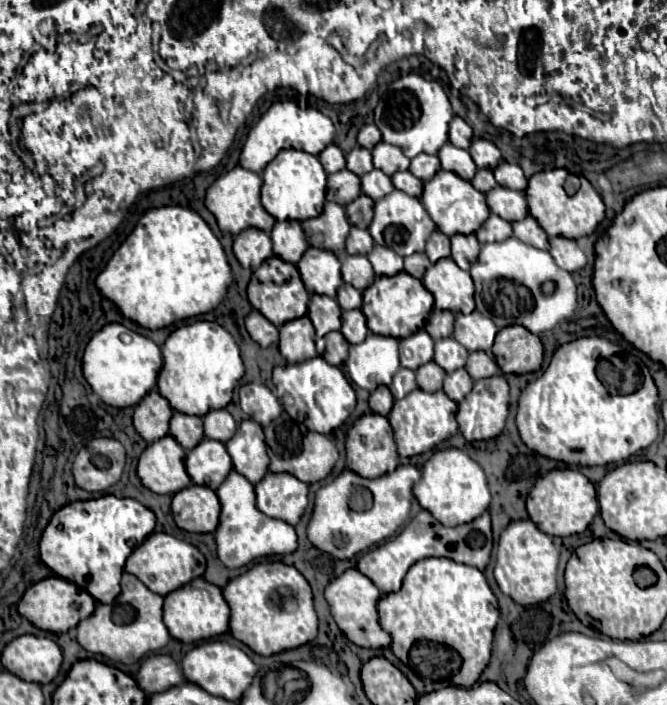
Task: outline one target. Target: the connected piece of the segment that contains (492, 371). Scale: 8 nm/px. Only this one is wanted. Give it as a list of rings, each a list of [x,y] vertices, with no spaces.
[[[478,350],[478,352],[470,352],[470,358],[466,362],[466,370],[474,380],[480,378],[488,378],[488,376],[496,376],[500,372],[500,368],[496,366],[494,358],[488,356],[486,352]]]

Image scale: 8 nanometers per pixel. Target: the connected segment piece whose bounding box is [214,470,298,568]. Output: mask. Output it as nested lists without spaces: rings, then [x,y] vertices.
[[[232,470],[232,474],[228,474],[228,478],[222,482],[216,494],[222,504],[222,512],[220,512],[220,524],[214,536],[218,544],[218,558],[226,568],[240,568],[260,556],[288,554],[296,550],[298,538],[296,538],[294,528],[288,522],[268,518],[256,508],[254,486],[242,474]]]

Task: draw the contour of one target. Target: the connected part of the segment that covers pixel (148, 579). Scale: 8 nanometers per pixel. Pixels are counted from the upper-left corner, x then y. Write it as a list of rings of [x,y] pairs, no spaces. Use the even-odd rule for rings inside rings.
[[[154,532],[146,538],[144,544],[140,544],[130,554],[124,570],[134,574],[136,578],[140,578],[140,582],[144,582],[144,586],[148,586],[148,590],[152,590],[160,596],[166,596],[172,590],[188,584],[192,578],[200,578],[206,570],[206,558],[202,556],[202,552],[196,546],[182,542],[170,534],[164,534],[164,532],[156,534]]]

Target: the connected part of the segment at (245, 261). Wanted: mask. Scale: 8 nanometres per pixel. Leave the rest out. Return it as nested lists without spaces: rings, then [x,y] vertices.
[[[246,228],[234,238],[234,254],[244,268],[258,268],[264,260],[274,256],[272,240],[268,232],[258,228]]]

